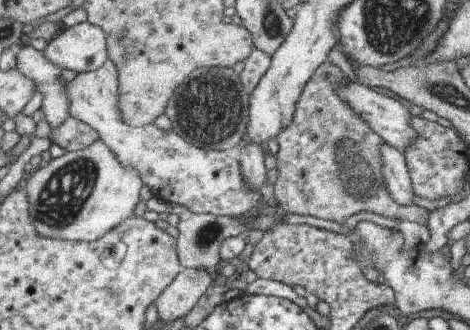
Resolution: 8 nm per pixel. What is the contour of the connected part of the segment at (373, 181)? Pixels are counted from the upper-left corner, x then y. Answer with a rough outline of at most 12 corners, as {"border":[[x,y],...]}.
{"border":[[326,61],[278,138],[276,199],[344,221],[427,225],[392,198],[386,140]]}

